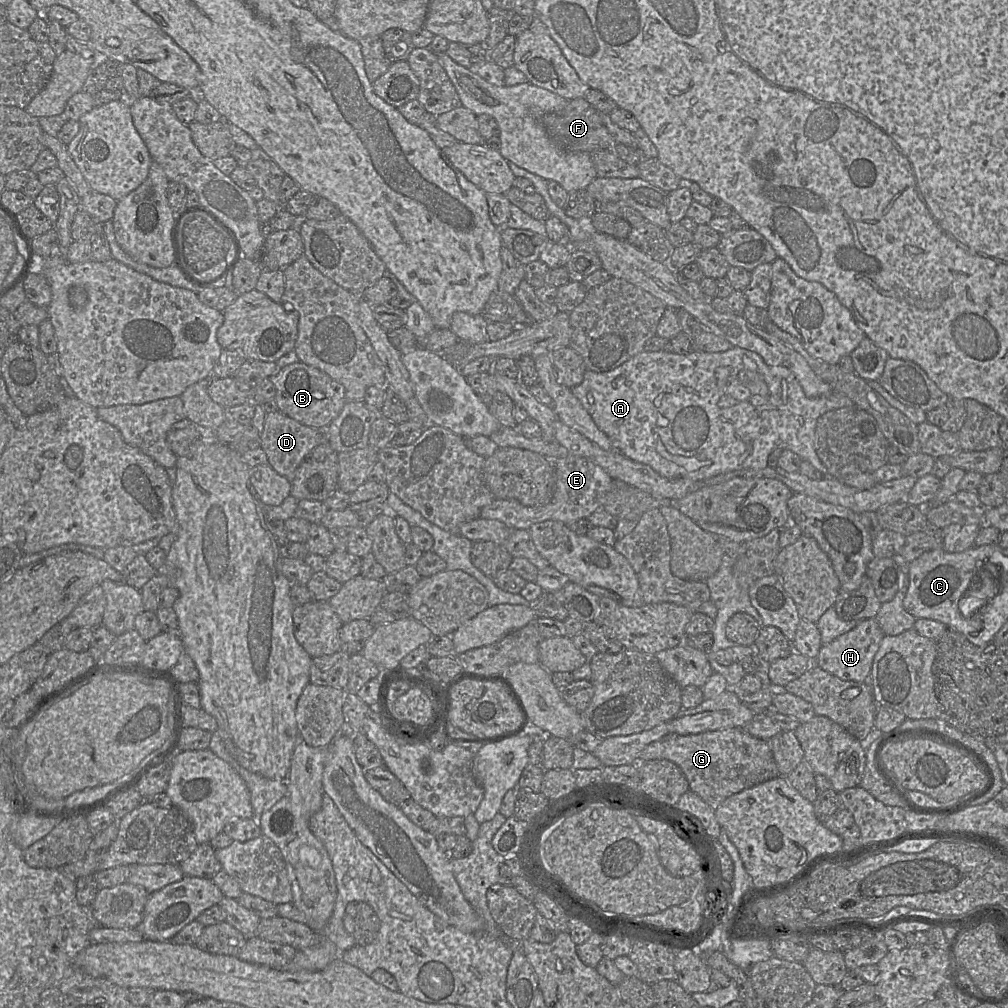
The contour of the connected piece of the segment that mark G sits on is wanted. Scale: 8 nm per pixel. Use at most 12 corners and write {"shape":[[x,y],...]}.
{"shape":[[742,727],[668,733],[666,759],[713,810],[780,776],[768,740]]}

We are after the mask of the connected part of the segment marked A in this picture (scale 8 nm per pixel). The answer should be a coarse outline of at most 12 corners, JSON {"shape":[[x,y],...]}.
{"shape":[[740,347],[642,351],[570,390],[668,479],[768,467],[826,477],[788,368]]}

